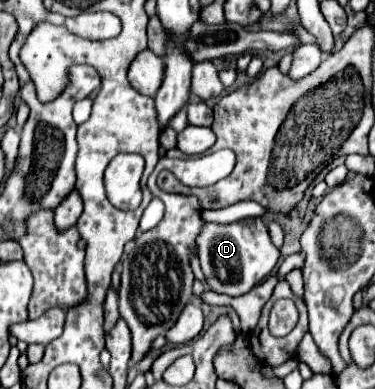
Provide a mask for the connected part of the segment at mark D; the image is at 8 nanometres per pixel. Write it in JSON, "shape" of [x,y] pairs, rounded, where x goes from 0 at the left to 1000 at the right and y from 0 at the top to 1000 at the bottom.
{"shape":[[[656,563],[613,578],[555,573],[555,584],[544,584],[544,604],[533,604],[533,681],[555,738],[576,753],[619,763],[661,753],[720,707],[741,666],[747,645],[725,630],[699,563]]]}

